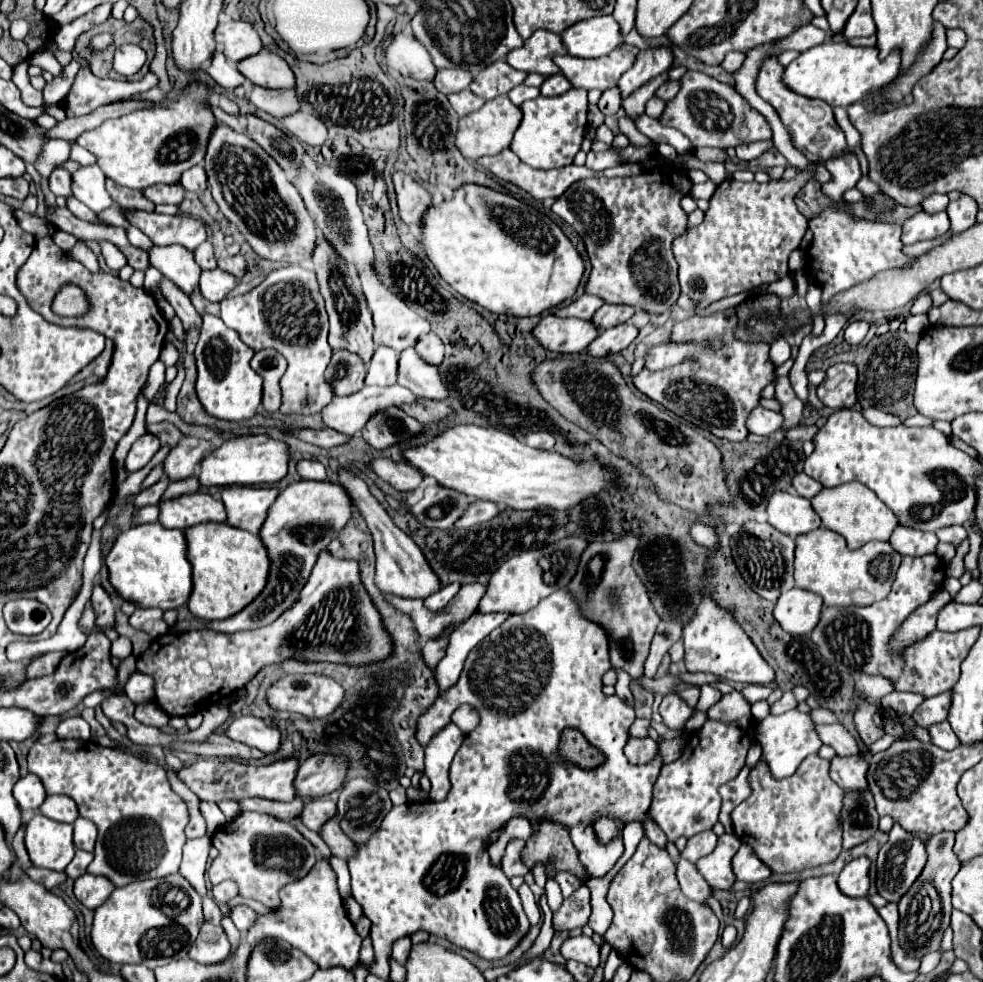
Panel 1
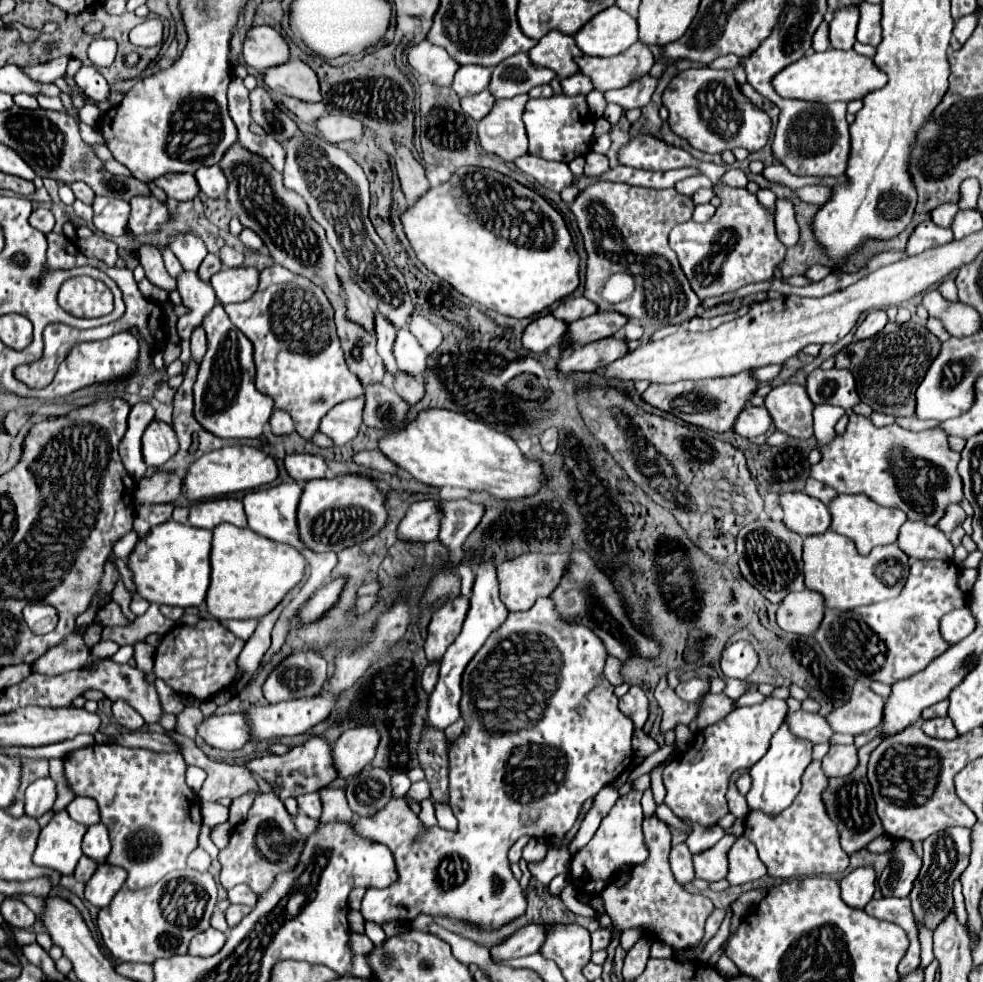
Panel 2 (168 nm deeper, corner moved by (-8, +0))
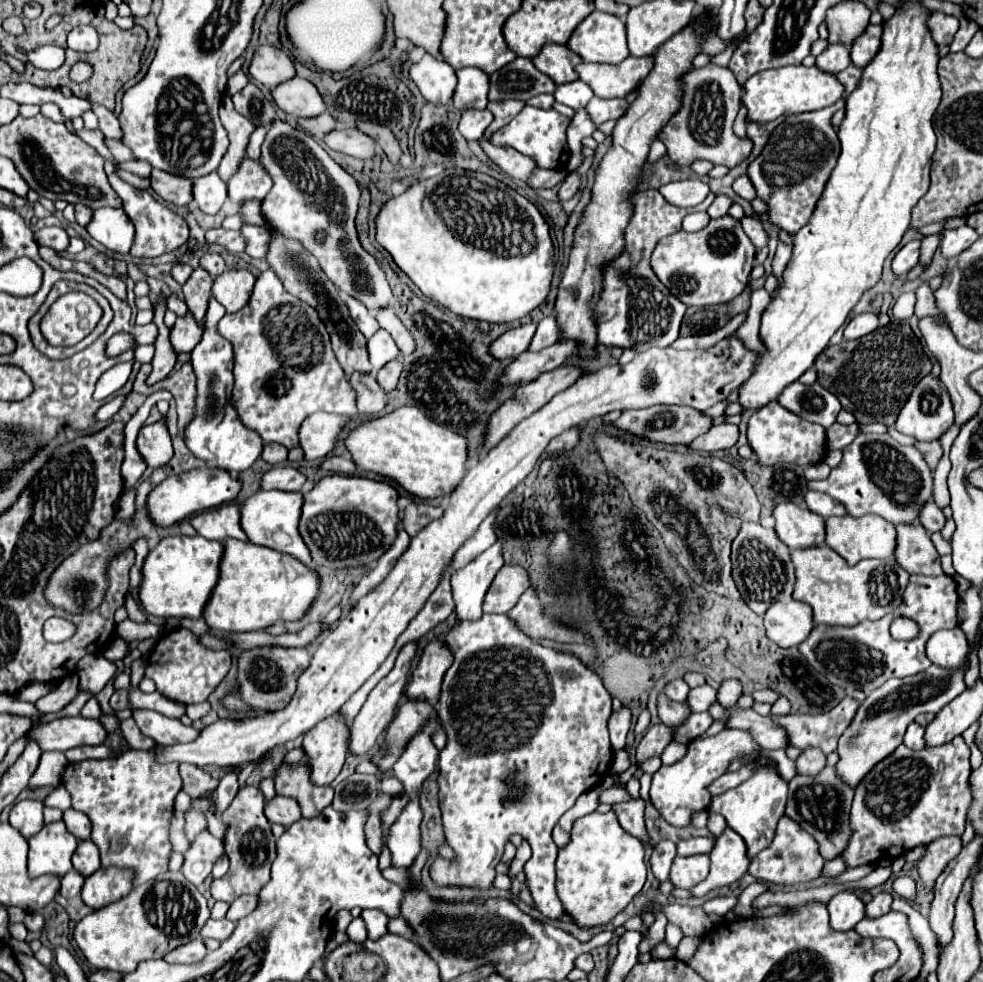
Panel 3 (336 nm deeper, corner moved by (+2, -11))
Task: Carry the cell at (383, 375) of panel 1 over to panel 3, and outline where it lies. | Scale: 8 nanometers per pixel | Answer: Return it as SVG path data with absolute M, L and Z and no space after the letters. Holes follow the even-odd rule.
M347 297L347 307L349 307L349 313L351 313L353 321L357 323L359 331L361 331L365 337L371 337L371 335L379 329L377 319L373 317L371 311L367 311L367 307L363 307L363 303L359 303L357 299Z

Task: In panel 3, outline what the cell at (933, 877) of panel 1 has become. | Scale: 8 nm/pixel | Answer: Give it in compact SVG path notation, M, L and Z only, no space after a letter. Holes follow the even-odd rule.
M939 837L929 845L929 851L923 861L917 863L919 875L925 885L933 885L935 879L943 873L943 867L959 853L961 849L961 837Z

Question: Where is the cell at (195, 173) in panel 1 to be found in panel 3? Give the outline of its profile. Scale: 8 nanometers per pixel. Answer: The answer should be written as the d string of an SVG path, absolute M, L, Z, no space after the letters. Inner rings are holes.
M209 173L193 181L193 195L203 213L215 215L227 199L227 185L217 173Z

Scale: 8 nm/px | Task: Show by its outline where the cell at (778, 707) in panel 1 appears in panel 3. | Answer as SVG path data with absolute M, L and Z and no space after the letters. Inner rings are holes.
M729 729L729 731L721 731L717 737L707 737L707 739L697 739L689 743L689 753L673 763L673 765L663 765L655 775L653 775L653 783L651 783L651 803L653 807L661 813L661 817L665 817L665 821L669 821L675 827L685 827L691 823L691 813L693 811L701 811L707 809L709 801L711 801L711 793L707 791L707 785L721 777L727 769L727 765L731 763L731 759L735 759L737 755L749 755L751 761L755 761L759 745L751 739L751 735L747 731L737 731L737 729Z

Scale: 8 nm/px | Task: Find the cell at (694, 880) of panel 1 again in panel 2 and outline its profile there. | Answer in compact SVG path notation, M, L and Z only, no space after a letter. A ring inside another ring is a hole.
M677 844L671 850L671 870L675 874L675 880L681 886L687 886L695 880L693 872L693 854L689 852L687 844Z

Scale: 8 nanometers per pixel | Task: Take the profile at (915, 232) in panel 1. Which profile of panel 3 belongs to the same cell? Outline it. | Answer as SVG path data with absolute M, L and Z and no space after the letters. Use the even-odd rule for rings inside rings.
M915 239L897 251L897 255L891 261L891 269L897 277L901 277L901 275L909 273L917 265L917 261L919 261L919 241Z

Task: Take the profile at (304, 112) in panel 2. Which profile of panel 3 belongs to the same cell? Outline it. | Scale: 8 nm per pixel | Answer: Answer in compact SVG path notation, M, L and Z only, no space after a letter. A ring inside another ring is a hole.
M323 113L313 119L299 119L299 123L315 139L323 139L323 135L327 135L329 131L333 131L337 127L337 121L329 113Z

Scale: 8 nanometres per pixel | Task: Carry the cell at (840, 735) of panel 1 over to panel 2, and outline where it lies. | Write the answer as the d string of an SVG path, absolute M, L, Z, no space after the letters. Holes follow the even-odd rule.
M799 710L799 712L787 714L787 722L789 722L789 728L795 736L811 740L813 744L829 742L833 736L829 722L821 714L807 714L807 712Z

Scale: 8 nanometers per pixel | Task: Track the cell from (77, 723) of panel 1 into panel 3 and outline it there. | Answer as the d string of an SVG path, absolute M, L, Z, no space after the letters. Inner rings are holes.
M91 697L91 699L85 703L85 707L81 709L81 715L87 717L87 719L99 719L99 715L101 715L99 701L97 701L95 697Z

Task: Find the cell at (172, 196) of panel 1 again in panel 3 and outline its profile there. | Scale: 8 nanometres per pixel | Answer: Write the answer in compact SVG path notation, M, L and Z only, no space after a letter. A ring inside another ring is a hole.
M155 171L151 173L151 187L153 191L175 205L187 205L193 199L191 193L191 179L181 175L171 175L167 171Z

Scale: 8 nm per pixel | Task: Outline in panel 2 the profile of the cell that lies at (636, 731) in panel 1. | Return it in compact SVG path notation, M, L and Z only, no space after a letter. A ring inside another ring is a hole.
M635 730L635 734L633 734L633 750L635 750L637 756L645 756L647 758L649 754L659 750L659 744L647 732Z

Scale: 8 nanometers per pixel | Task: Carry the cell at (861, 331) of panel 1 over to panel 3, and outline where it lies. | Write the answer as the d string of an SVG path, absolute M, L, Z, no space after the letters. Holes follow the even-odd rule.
M861 313L861 315L855 315L847 323L843 335L845 335L845 339L859 339L859 337L875 331L877 325L879 325L879 319L875 313Z

